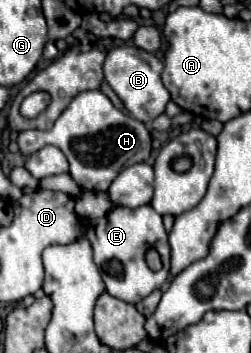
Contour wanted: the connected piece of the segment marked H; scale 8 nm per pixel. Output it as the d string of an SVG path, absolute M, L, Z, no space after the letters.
M102 91L76 95L50 131L22 131L16 143L24 157L34 155L46 145L58 147L68 157L72 179L88 191L106 191L124 167L146 161L152 151L152 137L146 125L116 109Z

